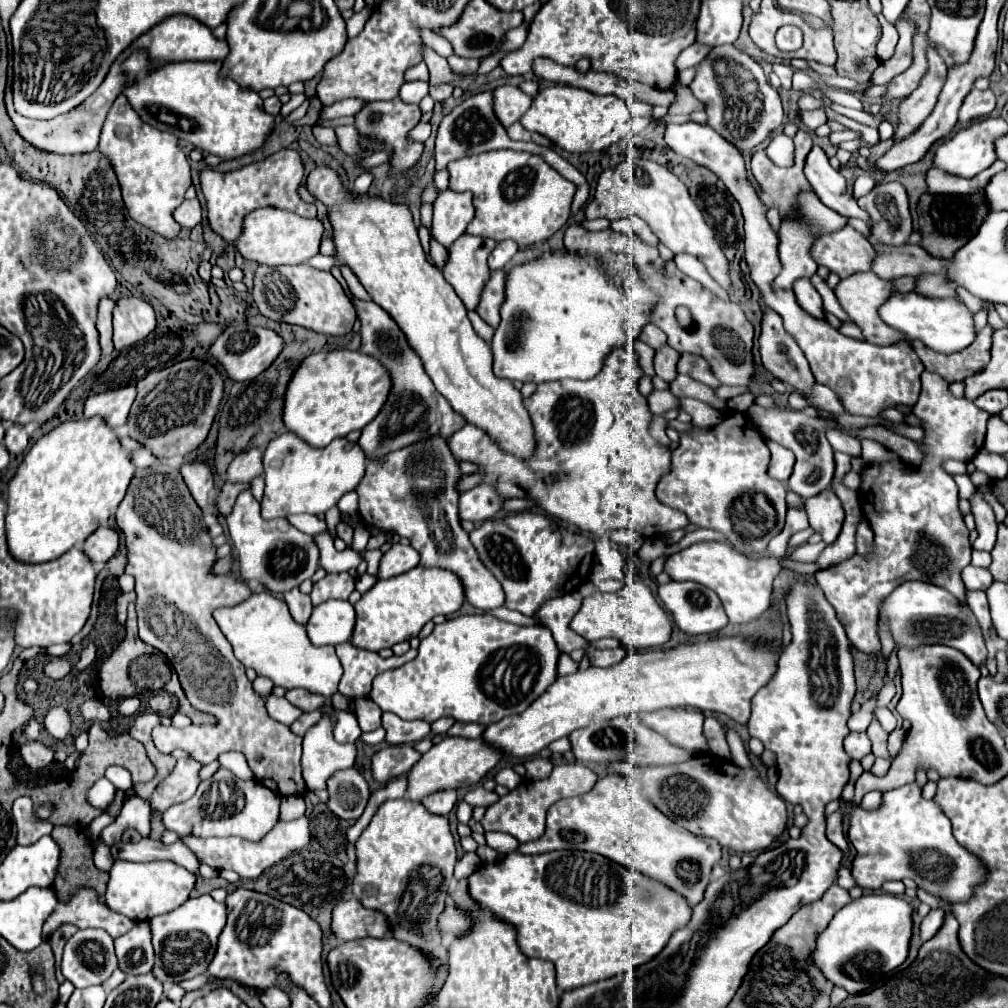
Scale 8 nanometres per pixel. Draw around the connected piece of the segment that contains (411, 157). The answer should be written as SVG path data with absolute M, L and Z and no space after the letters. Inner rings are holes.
M392 98L392 100L380 100L380 102L364 104L364 108L358 114L354 114L354 126L356 126L356 130L358 130L358 134L362 138L384 142L392 150L392 158L390 158L392 170L390 172L392 174L400 174L400 172L412 170L418 164L418 160L420 160L422 152L424 152L424 144L422 142L412 142L408 138L408 132L420 122L420 116L422 116L422 112L420 112L420 108L416 104L406 104L400 98ZM372 112L380 112L382 114L382 118L376 124L370 124L370 114Z

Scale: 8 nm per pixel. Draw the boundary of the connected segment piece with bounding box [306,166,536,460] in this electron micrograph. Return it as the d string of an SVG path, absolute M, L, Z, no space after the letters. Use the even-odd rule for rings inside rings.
M316 166L306 186L314 198L328 206L338 250L336 258L318 253L308 264L318 270L330 270L334 264L348 264L372 300L382 306L406 334L410 348L420 356L426 374L452 410L468 424L488 432L500 450L528 460L536 448L536 440L522 394L510 380L494 376L488 342L474 332L466 316L466 306L444 280L442 272L426 260L408 206L392 204L382 198L354 196L344 190L338 174L328 166Z

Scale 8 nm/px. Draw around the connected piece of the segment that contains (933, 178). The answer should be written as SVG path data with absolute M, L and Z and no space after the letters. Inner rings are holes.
M996 160L988 170L980 172L978 176L972 178L962 178L962 176L954 176L944 172L942 168L930 168L926 182L928 182L928 192L932 194L972 194L978 190L984 190L988 180L996 174L1002 172L1006 168L1006 164L1002 160Z

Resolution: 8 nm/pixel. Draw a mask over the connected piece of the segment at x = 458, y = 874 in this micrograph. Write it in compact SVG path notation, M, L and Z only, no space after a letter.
M474 852L464 854L464 856L458 860L456 868L454 868L454 878L456 878L456 880L468 878L468 876L478 868L478 866L480 866L480 858L478 858Z

